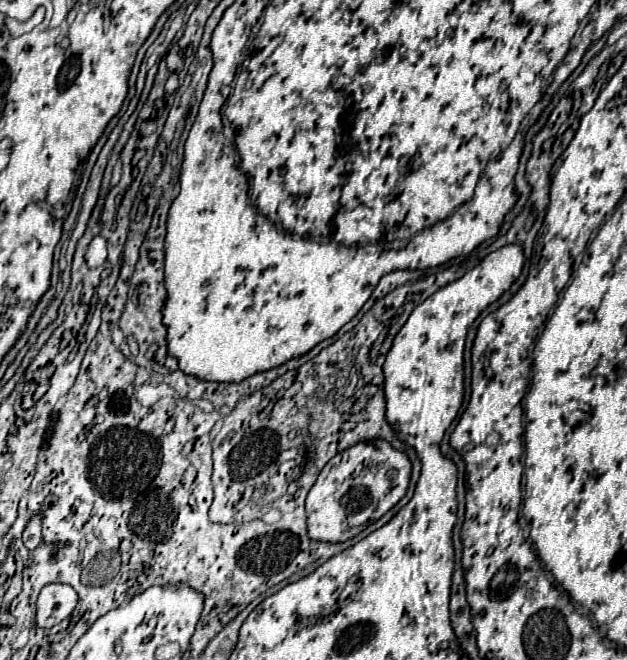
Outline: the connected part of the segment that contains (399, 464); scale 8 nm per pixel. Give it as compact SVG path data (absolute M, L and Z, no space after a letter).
M359 441L359 445L353 445L351 449L345 449L337 453L319 473L315 485L311 487L307 495L307 531L309 537L315 541L329 541L339 543L355 537L365 529L367 523L377 521L381 515L385 515L407 491L411 477L411 461L403 451L397 451L395 447L387 445L387 441Z

